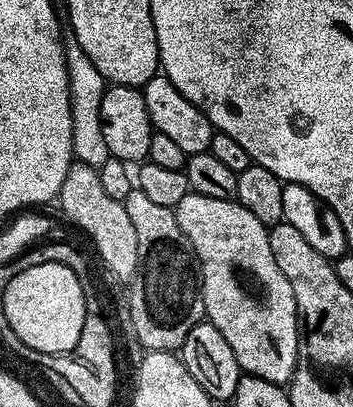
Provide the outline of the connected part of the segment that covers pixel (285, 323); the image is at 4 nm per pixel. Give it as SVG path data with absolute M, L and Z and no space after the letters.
M189 191L185 197L177 203L175 210L178 227L182 227L186 239L190 239L192 250L196 252L196 259L200 262L200 279L204 290L204 312L207 320L211 321L214 327L218 327L218 331L222 331L222 336L225 337L226 343L230 343L230 351L234 351L234 359L238 359L241 370L243 370L247 376L266 379L270 383L281 387L287 386L288 382L292 380L292 373L296 370L300 356L300 348L298 347L300 328L296 322L294 291L290 287L286 275L282 275L278 263L274 263L274 255L270 252L268 229L262 223L258 223L258 219L254 219L254 215L250 215L250 211L246 211L246 207L242 207L237 200L223 201L222 199L206 199L206 195L198 195L197 193Z

